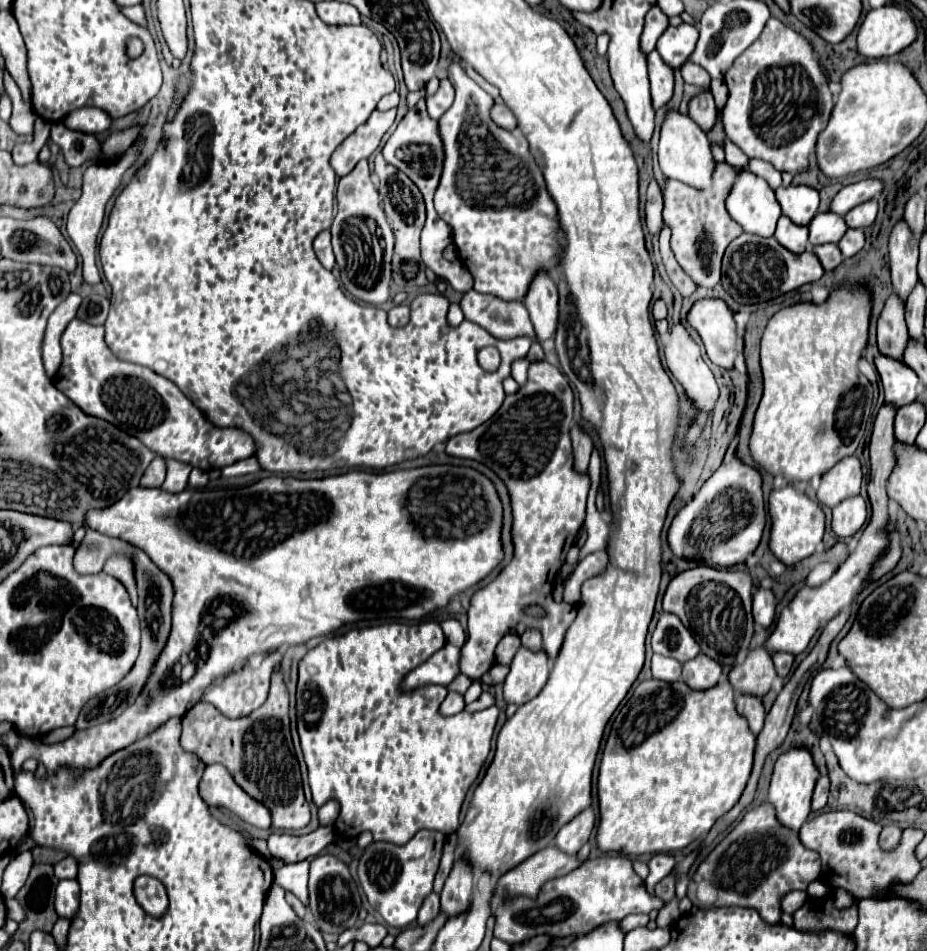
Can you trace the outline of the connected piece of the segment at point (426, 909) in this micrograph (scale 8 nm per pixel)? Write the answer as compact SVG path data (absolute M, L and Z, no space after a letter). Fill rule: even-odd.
M431 892L427 898L425 898L425 902L423 902L423 906L421 906L421 910L419 910L419 916L417 916L417 924L425 924L425 922L431 922L437 914L439 914L439 894L435 894L435 892Z

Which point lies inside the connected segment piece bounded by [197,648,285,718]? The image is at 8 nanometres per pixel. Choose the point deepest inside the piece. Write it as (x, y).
(241, 692)

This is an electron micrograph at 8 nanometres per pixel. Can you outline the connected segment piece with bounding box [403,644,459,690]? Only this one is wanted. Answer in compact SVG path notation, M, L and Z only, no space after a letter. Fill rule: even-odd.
M445 644L437 654L433 654L433 658L429 658L423 666L413 670L405 678L403 688L411 690L423 684L449 686L457 674L459 674L459 648L453 644Z

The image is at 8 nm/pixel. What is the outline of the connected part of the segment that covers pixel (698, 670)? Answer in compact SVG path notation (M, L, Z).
M699 654L697 658L683 664L683 680L693 690L713 688L721 678L721 664L707 654Z

